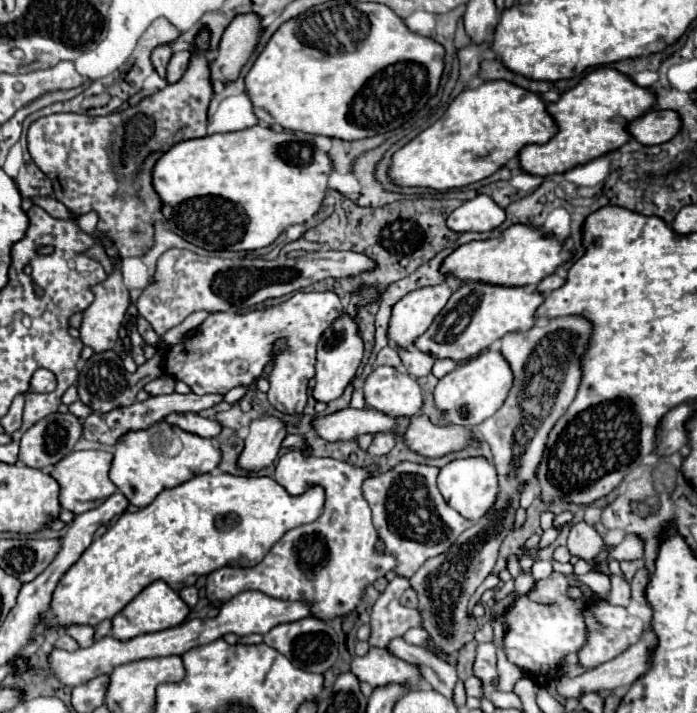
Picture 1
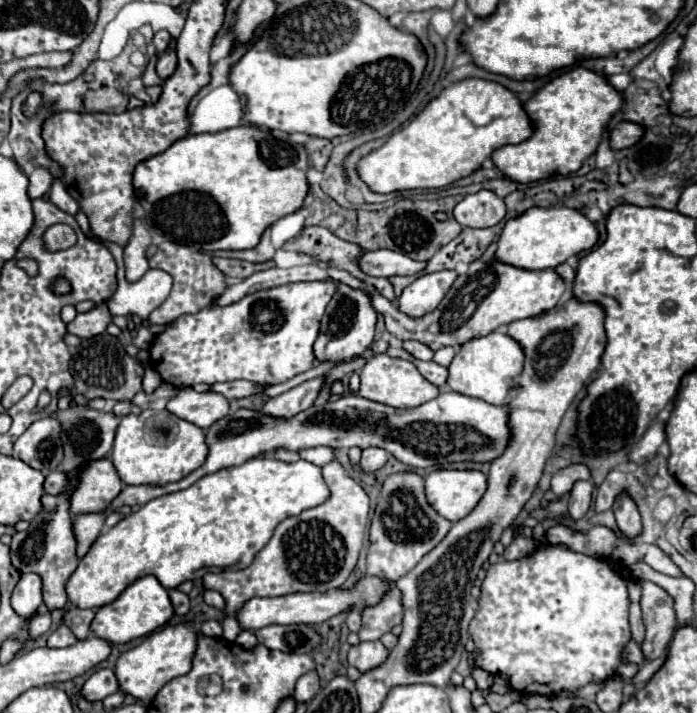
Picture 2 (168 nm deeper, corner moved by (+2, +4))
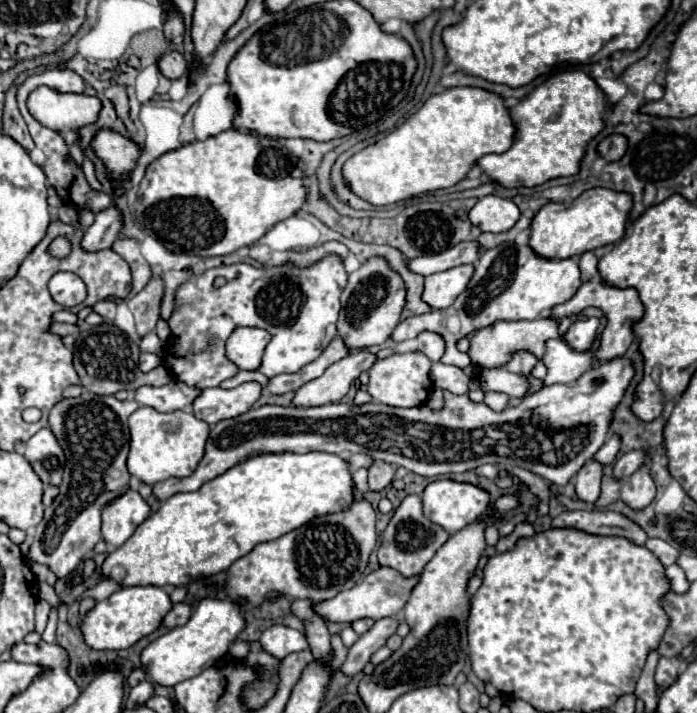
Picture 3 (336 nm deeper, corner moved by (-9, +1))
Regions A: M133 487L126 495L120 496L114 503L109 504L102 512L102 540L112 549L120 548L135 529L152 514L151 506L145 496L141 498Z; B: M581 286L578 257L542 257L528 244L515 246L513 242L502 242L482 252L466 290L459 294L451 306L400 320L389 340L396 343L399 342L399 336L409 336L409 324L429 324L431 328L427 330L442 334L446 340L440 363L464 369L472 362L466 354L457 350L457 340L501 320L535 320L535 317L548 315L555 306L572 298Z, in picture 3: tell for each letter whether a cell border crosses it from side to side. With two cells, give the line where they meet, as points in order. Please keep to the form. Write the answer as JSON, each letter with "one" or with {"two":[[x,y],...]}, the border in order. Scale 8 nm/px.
{"A":"one","B":"one"}

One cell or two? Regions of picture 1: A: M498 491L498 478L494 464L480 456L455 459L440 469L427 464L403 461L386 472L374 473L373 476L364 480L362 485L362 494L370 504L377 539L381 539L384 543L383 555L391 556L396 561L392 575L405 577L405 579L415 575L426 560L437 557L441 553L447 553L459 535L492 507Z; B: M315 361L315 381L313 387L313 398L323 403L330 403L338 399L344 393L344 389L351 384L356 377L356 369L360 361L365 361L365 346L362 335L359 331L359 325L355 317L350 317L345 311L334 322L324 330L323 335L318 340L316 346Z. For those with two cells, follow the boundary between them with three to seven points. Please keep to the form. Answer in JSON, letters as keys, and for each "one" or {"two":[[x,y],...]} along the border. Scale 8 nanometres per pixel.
{"A":{"two":[[440,469],[437,473],[436,486],[441,497],[451,508],[473,521]]},"B":"one"}

